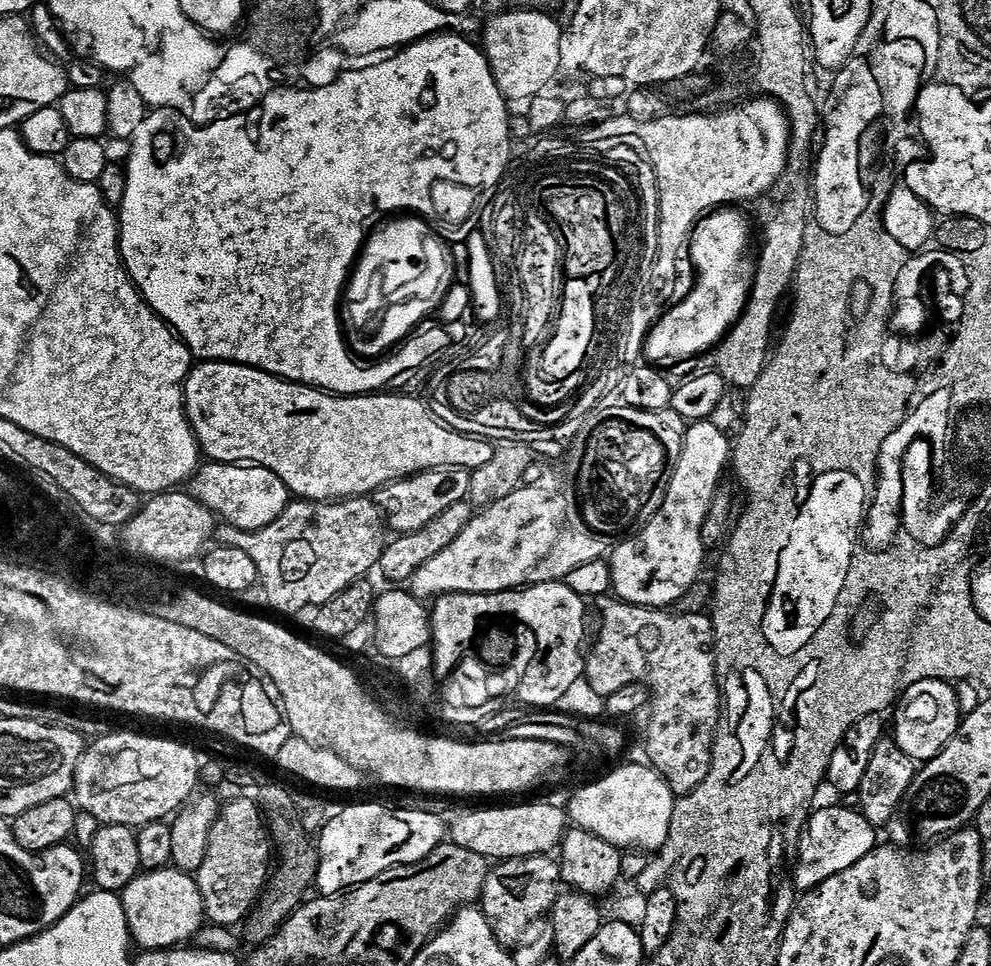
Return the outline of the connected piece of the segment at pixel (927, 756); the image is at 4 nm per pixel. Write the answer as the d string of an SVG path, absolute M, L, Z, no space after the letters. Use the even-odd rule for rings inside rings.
M926 680L910 686L904 692L896 714L896 745L917 762L933 760L954 738L960 728L962 711L960 712L960 696L955 692L953 685L947 680Z

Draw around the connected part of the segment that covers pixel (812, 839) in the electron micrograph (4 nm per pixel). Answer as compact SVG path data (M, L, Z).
M855 807L818 808L806 821L794 860L794 884L801 893L811 892L822 882L842 874L842 870L850 870L850 866L866 858L866 854L870 854L878 844L877 829Z

